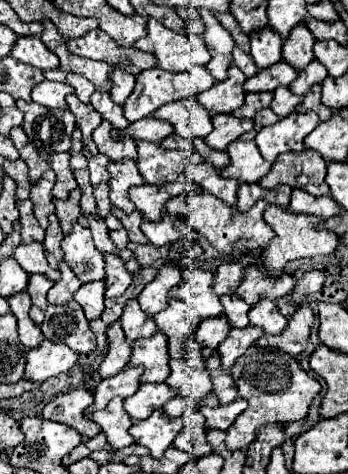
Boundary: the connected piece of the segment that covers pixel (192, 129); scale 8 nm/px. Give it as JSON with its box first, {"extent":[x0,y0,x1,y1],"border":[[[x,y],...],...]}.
{"extent":[153,98,211,138],"border":[[[197,98],[191,100],[177,100],[175,104],[165,104],[163,108],[155,110],[153,114],[157,120],[169,122],[177,134],[183,138],[205,138],[211,130],[211,116],[209,112],[197,104]]]}

